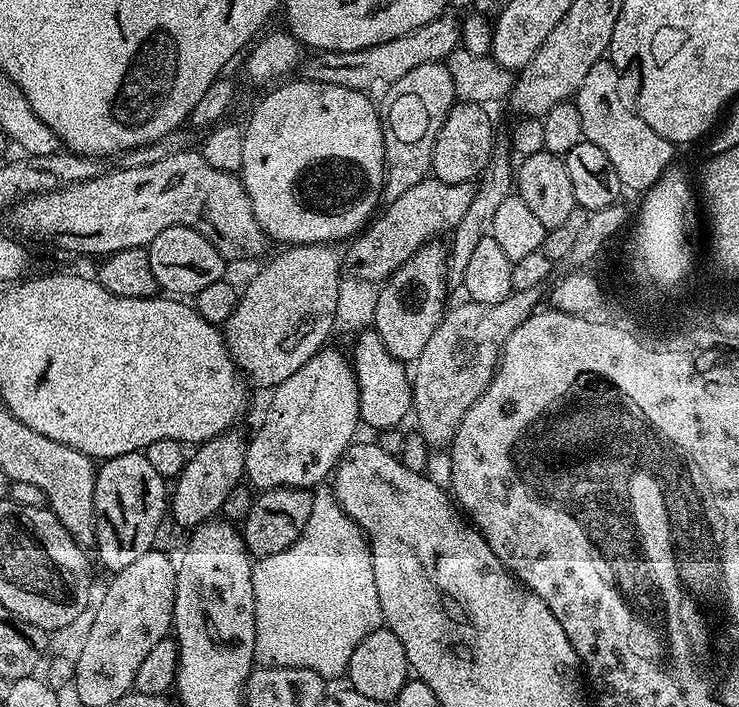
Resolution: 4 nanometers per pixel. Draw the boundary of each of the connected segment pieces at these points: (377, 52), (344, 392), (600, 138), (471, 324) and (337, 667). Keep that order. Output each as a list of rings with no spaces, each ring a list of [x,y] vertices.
[[[438,14],[433,20],[428,20],[426,26],[412,28],[410,34],[402,34],[402,38],[394,38],[390,42],[382,42],[366,50],[320,52],[309,55],[312,57],[309,60],[307,57],[301,63],[299,75],[306,80],[346,86],[359,92],[371,93],[372,88],[384,90],[418,66],[447,61],[452,53],[461,47],[460,20],[448,15]]]
[[[333,346],[320,349],[302,370],[290,374],[286,382],[271,389],[268,409],[264,412],[264,421],[260,429],[247,441],[248,449],[244,455],[244,475],[247,483],[256,490],[270,488],[307,488],[315,489],[323,485],[335,473],[336,465],[344,453],[357,439],[356,427],[361,427],[360,399],[358,382],[352,369],[352,361]]]
[[[599,60],[597,64],[590,66],[590,74],[576,92],[574,103],[578,106],[578,114],[582,114],[585,141],[594,143],[606,152],[620,182],[628,192],[630,190],[644,194],[674,164],[674,146],[669,140],[662,138],[662,134],[650,130],[650,126],[646,126],[646,122],[635,111],[628,112],[620,97],[620,76],[621,69],[611,60]]]
[[[540,288],[522,290],[513,292],[502,302],[463,302],[457,308],[449,307],[445,311],[438,330],[434,330],[430,342],[426,342],[426,350],[422,350],[415,360],[411,377],[415,427],[433,449],[444,450],[451,445],[466,410],[470,410],[486,386],[490,386],[506,338],[532,315],[541,294]]]
[[[320,486],[312,492],[312,513],[302,530],[302,534],[296,539],[296,543],[284,552],[273,556],[265,556],[257,559],[252,566],[252,603],[254,605],[254,660],[257,665],[266,668],[301,668],[302,670],[314,670],[320,676],[343,677],[348,671],[348,663],[354,654],[354,650],[375,628],[384,624],[382,606],[378,602],[378,585],[374,582],[374,570],[372,569],[372,555],[368,549],[368,542],[364,539],[364,532],[342,510],[342,506],[336,501],[335,495],[327,487]]]

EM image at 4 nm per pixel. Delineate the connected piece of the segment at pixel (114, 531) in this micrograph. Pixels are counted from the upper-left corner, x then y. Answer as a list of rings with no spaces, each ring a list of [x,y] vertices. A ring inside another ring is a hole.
[[[143,451],[115,456],[103,461],[96,473],[94,486],[94,518],[96,519],[96,542],[94,550],[100,554],[100,560],[115,574],[126,570],[126,566],[138,562],[142,554],[153,551],[156,535],[160,532],[160,523],[166,520],[166,509],[170,504],[170,492],[163,476],[146,462]]]

